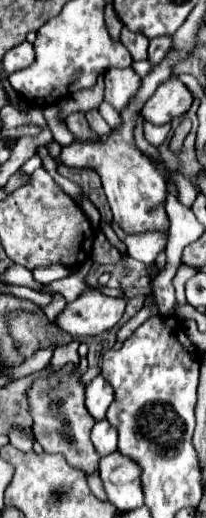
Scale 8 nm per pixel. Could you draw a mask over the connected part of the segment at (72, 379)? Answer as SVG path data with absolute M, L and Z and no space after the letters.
M68 363L48 377L36 377L26 391L30 399L30 415L34 419L34 437L44 447L46 453L62 453L72 467L92 473L98 467L98 453L90 443L90 429L96 423L84 407L84 383L82 373L78 373L76 363Z

